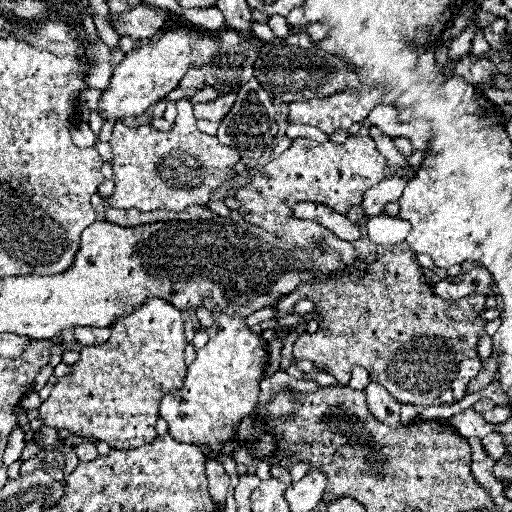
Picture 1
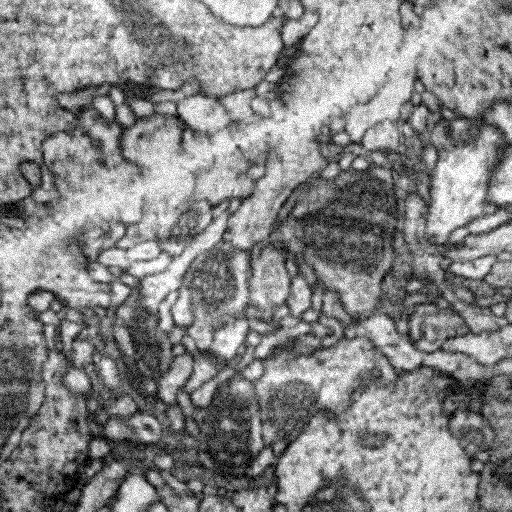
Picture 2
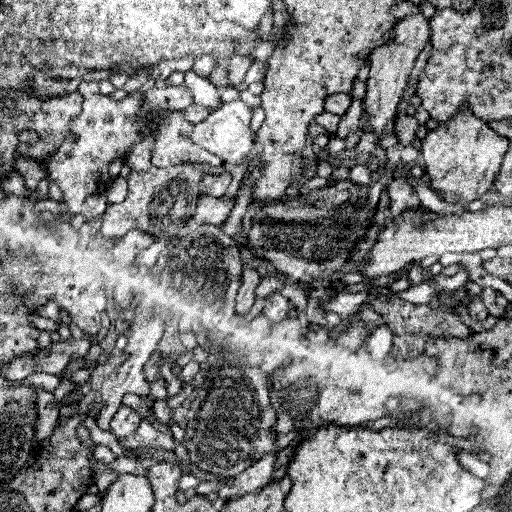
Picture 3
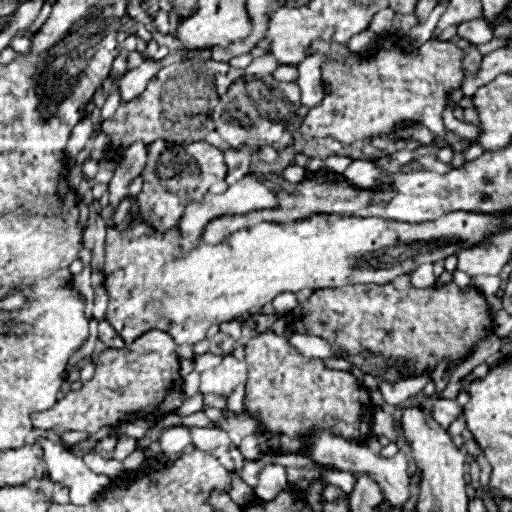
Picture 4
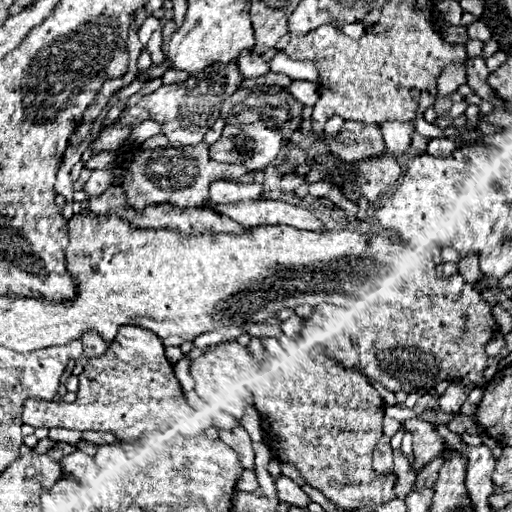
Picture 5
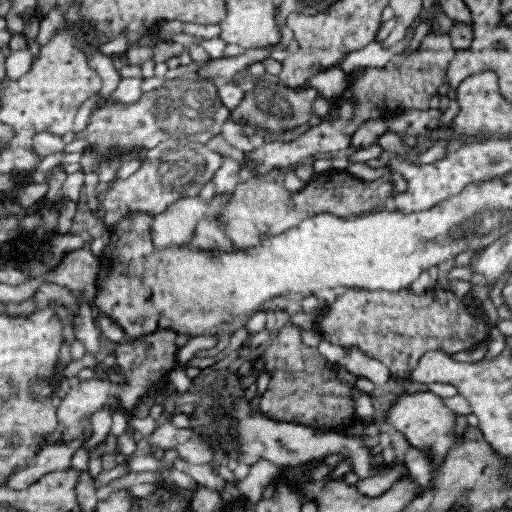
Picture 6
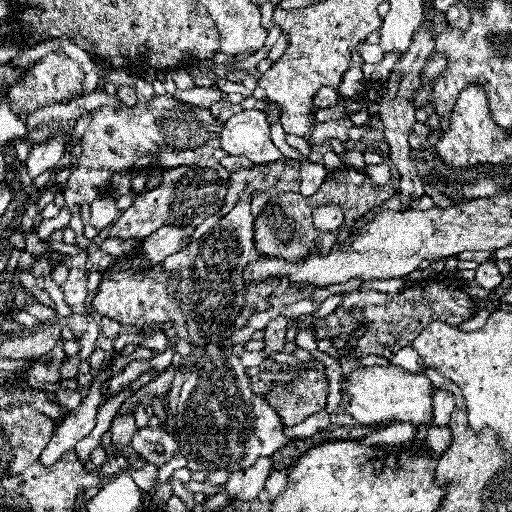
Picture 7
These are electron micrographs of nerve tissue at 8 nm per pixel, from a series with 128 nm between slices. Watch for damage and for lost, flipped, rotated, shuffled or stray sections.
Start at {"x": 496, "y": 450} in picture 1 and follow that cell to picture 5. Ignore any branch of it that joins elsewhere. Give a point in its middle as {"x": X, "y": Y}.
{"x": 481, "y": 462}

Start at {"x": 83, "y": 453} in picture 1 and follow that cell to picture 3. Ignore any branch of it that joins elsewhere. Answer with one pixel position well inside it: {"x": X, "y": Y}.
{"x": 126, "y": 420}

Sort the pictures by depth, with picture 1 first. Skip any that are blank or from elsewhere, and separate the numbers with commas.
1, 5, 4, 6, 7, 3, 2

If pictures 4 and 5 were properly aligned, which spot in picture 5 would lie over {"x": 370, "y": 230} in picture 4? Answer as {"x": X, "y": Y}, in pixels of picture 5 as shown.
{"x": 377, "y": 239}

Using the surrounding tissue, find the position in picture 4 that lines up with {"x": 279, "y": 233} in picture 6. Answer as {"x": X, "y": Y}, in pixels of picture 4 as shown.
{"x": 272, "y": 231}

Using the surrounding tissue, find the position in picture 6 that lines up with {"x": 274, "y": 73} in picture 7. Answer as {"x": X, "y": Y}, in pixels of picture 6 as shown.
{"x": 285, "y": 70}

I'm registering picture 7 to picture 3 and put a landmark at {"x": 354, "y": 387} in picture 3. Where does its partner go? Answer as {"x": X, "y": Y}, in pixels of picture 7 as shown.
{"x": 339, "y": 388}

